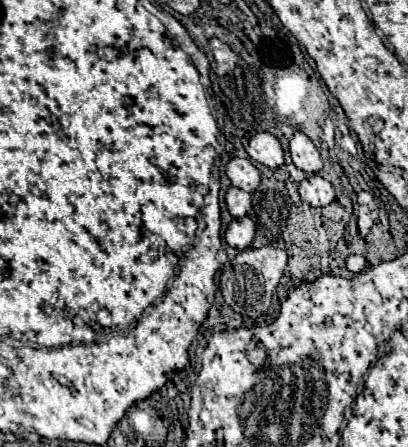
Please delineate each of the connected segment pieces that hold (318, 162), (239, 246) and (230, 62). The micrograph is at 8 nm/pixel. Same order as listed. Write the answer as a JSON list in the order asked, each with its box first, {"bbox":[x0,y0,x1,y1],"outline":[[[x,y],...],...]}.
[{"bbox":[290,132,322,174],"outline":[[[294,132],[290,140],[290,156],[292,156],[292,162],[308,174],[314,174],[322,168],[322,158],[320,158],[318,148],[302,132]]]},{"bbox":[224,216,256,250],"outline":[[[246,216],[246,218],[234,218],[224,234],[224,240],[234,246],[236,250],[244,250],[252,244],[256,232],[256,224]]]},{"bbox":[210,38,236,76],"outline":[[[212,38],[210,40],[210,50],[212,50],[212,54],[214,54],[214,58],[216,58],[216,74],[218,76],[224,76],[224,74],[228,74],[234,66],[236,66],[236,54],[228,48],[228,44],[224,44],[222,40],[218,40],[218,38]]]}]

